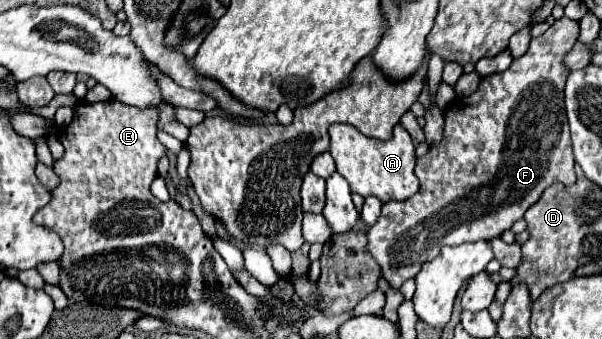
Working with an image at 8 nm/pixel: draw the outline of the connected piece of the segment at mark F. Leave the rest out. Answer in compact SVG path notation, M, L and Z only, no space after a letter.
M562 17L562 19L554 21L554 23L550 25L550 29L548 29L544 35L532 39L532 41L530 41L530 49L528 49L522 57L514 59L512 65L510 65L510 69L506 69L506 71L502 71L502 73L494 73L494 75L484 77L484 79L480 81L478 89L476 89L472 95L468 95L468 97L458 97L458 99L446 109L446 113L444 113L446 125L444 125L444 137L442 137L442 141L440 141L440 145L438 145L438 147L430 147L430 151L428 151L422 159L416 161L416 171L414 171L414 173L416 173L416 177L420 179L420 189L418 189L418 193L412 195L412 197L406 199L406 201L390 201L390 203L384 203L384 205L382 205L382 213L380 213L378 221L376 221L374 227L370 227L368 233L366 233L368 243L366 243L366 249L364 249L364 251L376 259L376 263L378 263L380 269L382 269L382 277L392 285L392 289L386 293L386 305L384 305L384 317L386 317L386 319L392 319L392 323L398 323L396 309L398 309L398 305L404 301L404 295L398 291L398 287L400 287L406 279L412 279L412 277L418 273L418 267L422 267L422 263L434 259L434 257L436 257L436 251L438 251L440 247L444 247L444 245L460 245L460 243L466 243L466 241L482 241L482 239L500 237L500 235L502 235L506 229L510 229L518 219L522 219L524 211L526 211L530 205L534 205L534 201L542 195L542 191L544 191L546 187L550 187L550 185L556 183L556 181L562 183L562 185L572 185L572 183L576 181L576 173L574 173L574 155L572 155L572 151L570 151L570 131L568 131L568 119L566 119L566 113L564 113L564 95L562 95L566 75L570 73L570 71L562 65L562 57L574 47L576 39L578 39L578 23L572 21L572 19L568 19L568 17Z

